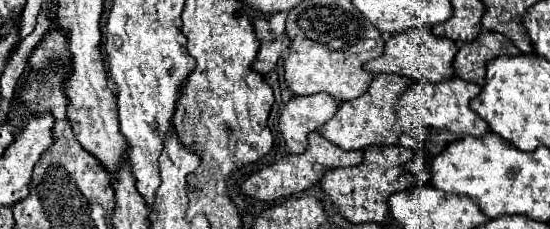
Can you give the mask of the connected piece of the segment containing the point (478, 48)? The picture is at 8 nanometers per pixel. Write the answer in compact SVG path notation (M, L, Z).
M481 32L475 42L459 46L459 52L457 52L455 62L453 62L455 74L463 80L485 86L485 66L487 66L487 62L497 58L497 56L503 56L503 54L517 56L519 50L503 34Z

